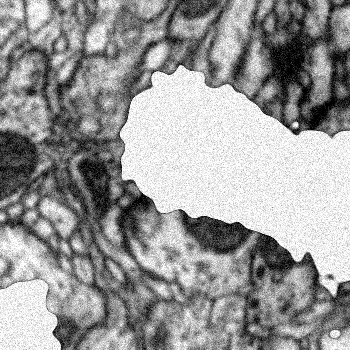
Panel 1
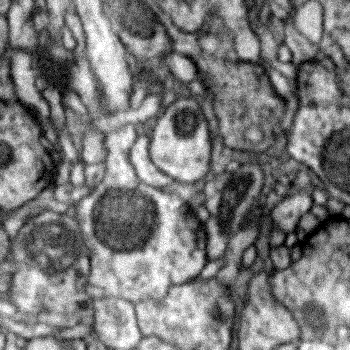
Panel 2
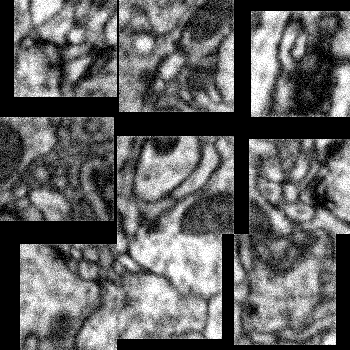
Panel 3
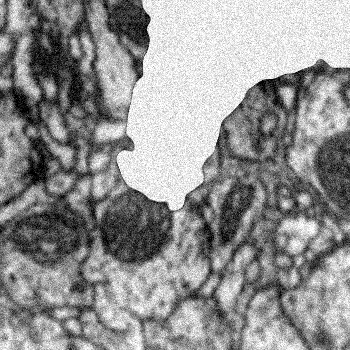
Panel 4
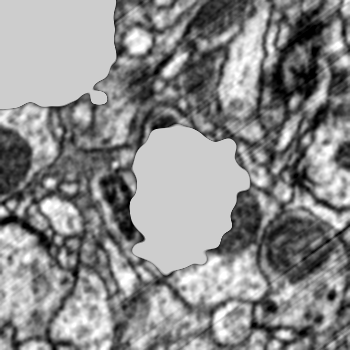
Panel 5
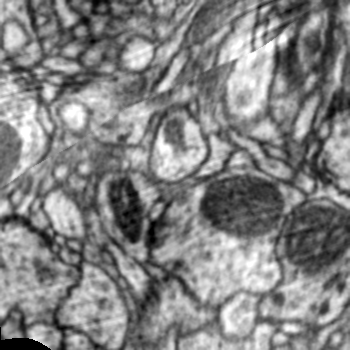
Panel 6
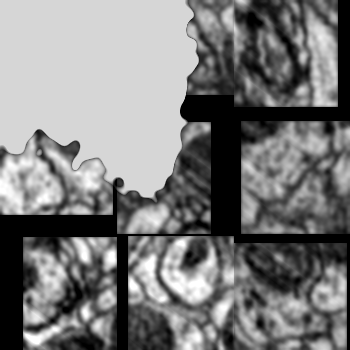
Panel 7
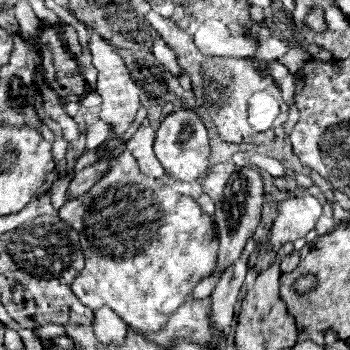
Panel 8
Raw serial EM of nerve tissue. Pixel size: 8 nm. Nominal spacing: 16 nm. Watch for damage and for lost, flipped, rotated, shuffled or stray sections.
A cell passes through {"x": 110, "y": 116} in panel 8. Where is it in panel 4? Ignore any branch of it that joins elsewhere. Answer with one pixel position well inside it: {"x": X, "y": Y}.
{"x": 121, "y": 96}

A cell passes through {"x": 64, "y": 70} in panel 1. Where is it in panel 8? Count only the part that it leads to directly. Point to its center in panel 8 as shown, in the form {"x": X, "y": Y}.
{"x": 286, "y": 84}

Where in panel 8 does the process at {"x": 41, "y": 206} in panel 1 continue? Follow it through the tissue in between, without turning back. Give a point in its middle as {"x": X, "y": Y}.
{"x": 294, "y": 219}

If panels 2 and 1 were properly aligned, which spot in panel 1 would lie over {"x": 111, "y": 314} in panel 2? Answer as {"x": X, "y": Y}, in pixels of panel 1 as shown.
{"x": 230, "y": 312}

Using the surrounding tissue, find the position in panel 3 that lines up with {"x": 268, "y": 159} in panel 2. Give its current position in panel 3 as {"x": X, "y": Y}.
{"x": 76, "y": 151}

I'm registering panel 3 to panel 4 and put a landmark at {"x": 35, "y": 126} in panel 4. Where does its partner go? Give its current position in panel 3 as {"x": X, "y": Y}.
{"x": 320, "y": 167}

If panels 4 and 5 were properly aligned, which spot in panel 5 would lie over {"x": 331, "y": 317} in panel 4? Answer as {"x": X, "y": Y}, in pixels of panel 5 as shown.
{"x": 27, "y": 296}

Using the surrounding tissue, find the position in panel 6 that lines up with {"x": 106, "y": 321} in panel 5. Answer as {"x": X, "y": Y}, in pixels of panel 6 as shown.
{"x": 118, "y": 313}

